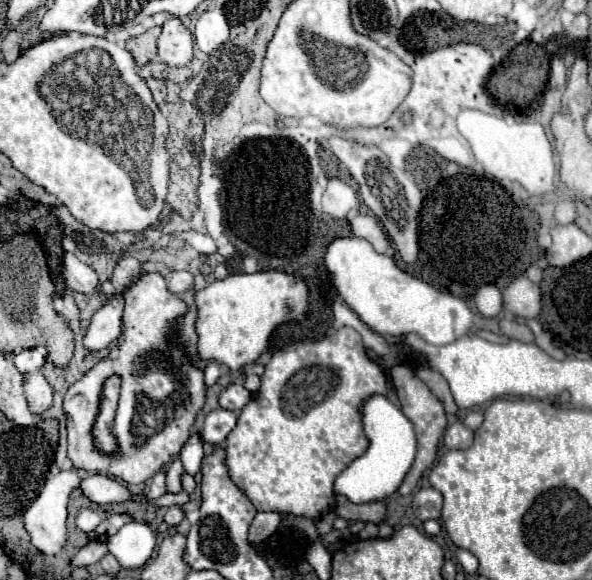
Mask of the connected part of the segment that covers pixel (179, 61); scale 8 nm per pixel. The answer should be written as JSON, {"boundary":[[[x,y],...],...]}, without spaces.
{"boundary":[[[171,17],[163,23],[157,49],[159,61],[171,67],[183,67],[193,59],[193,37],[177,17]]]}

